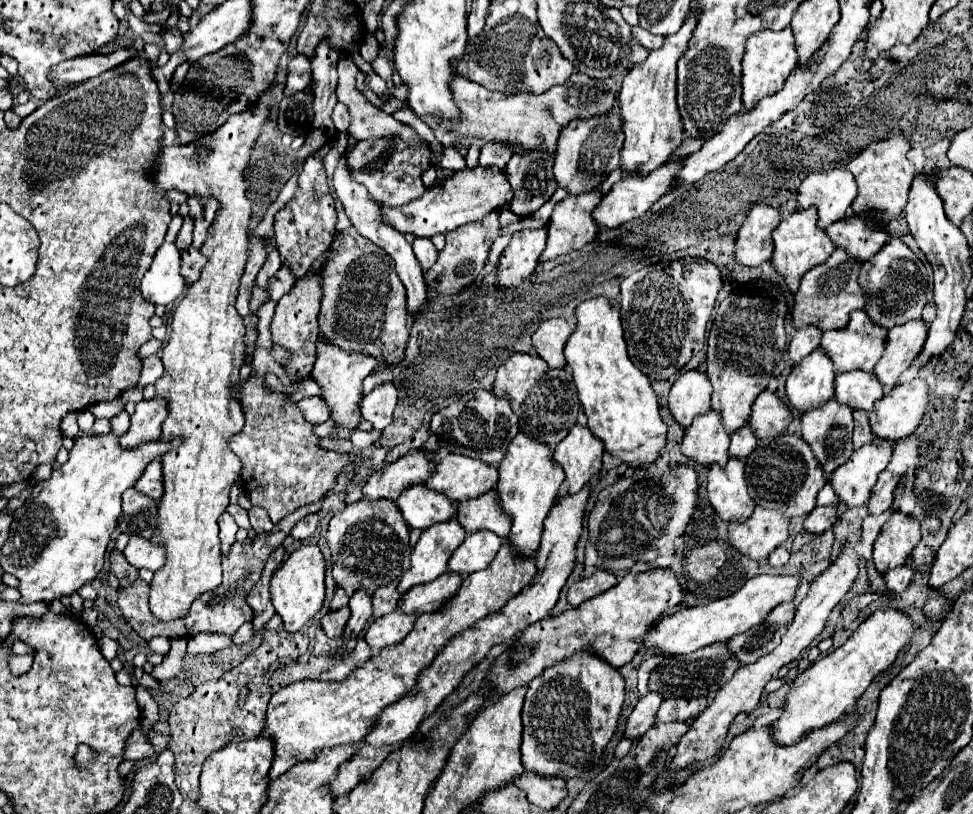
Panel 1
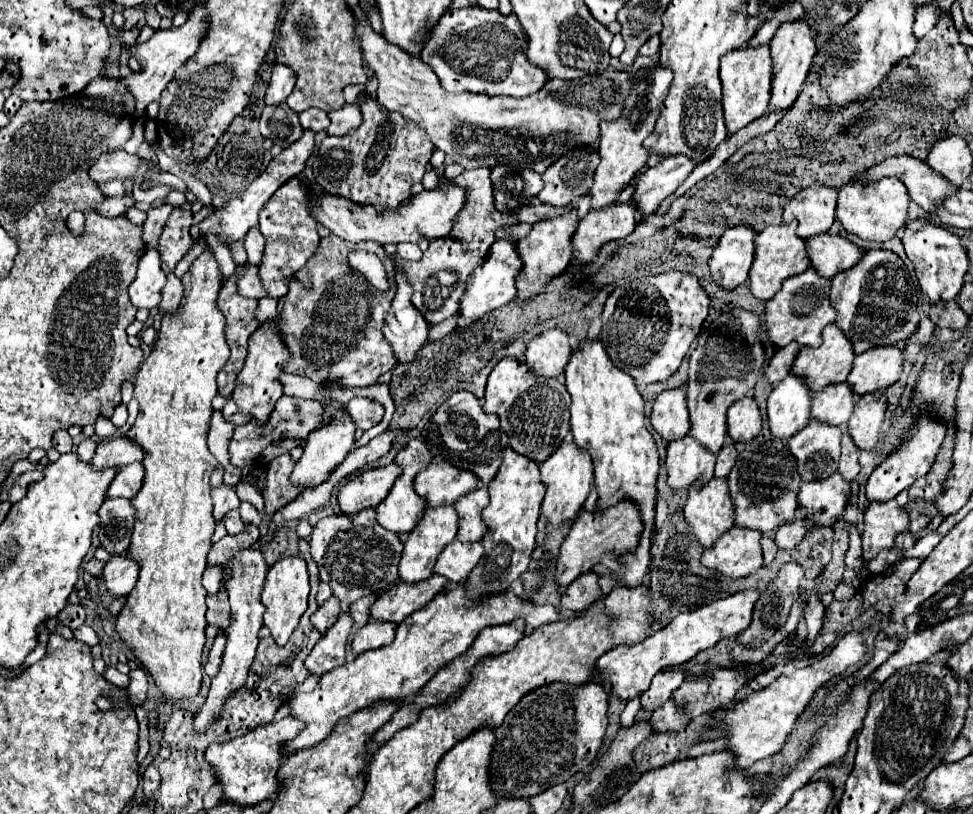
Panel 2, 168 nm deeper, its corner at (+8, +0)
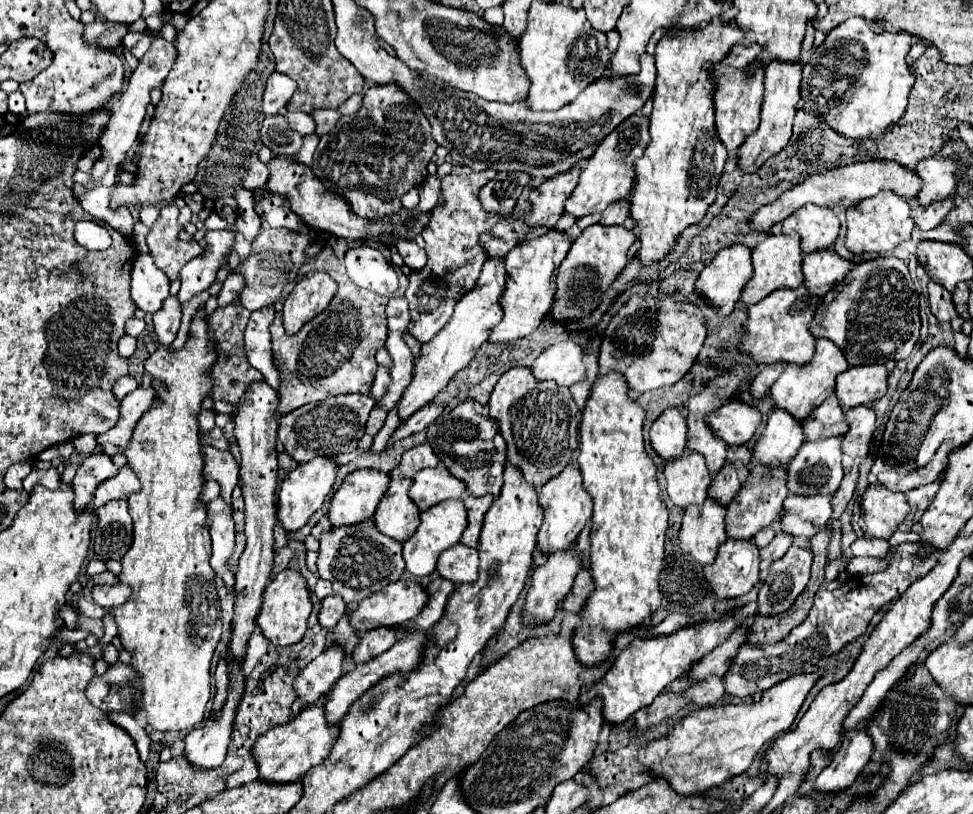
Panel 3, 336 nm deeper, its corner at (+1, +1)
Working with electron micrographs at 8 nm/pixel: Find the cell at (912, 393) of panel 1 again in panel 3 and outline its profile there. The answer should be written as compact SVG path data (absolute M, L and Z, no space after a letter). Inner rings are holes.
M870 405L852 407L846 411L846 419L848 419L850 429L842 443L844 453L848 453L852 457L866 457L870 453L872 435L874 435L874 427L876 427L874 409Z

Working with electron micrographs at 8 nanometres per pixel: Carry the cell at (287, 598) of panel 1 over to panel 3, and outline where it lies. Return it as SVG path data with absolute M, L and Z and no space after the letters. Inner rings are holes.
M284 569L266 585L264 603L262 603L256 623L260 625L264 637L270 639L270 643L286 647L286 645L298 643L304 637L306 619L308 619L310 611L312 611L312 601L310 601L310 593L308 593L304 575L296 569Z

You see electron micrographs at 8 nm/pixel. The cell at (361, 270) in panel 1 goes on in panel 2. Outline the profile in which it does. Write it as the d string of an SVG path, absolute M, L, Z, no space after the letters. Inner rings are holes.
M329 234L327 238L319 242L319 248L309 258L309 264L305 264L305 268L301 268L293 276L289 284L289 292L283 302L283 310L279 312L279 320L277 320L281 322L281 338L285 340L285 346L289 348L289 354L291 354L291 358L285 362L283 372L307 376L321 384L339 384L341 388L365 388L365 386L373 386L381 374L385 374L387 370L395 366L397 360L391 354L391 346L381 334L385 316L397 292L395 264L391 262L389 256L385 258L385 266L389 274L389 290L377 292L369 286L369 282L361 274L355 274L347 266L347 254L355 248L357 244L351 246L351 242L345 242Z

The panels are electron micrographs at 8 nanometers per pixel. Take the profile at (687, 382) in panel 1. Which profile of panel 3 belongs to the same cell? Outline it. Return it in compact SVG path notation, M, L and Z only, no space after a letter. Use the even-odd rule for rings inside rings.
M668 407L662 415L654 421L650 429L650 441L654 451L670 461L684 455L688 439L688 425L686 417L682 415L682 407Z

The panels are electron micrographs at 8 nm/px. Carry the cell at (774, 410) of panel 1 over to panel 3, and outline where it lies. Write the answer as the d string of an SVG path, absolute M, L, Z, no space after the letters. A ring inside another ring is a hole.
M740 399L728 401L724 407L720 407L708 417L710 429L728 445L748 443L756 433L760 421L762 421L762 415L758 407L748 405Z

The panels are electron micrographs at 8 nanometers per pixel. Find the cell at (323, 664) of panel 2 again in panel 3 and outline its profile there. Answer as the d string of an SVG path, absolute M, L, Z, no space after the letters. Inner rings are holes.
M334 643L312 663L308 663L294 681L298 697L302 697L304 703L312 703L318 701L322 695L326 695L328 689L332 689L332 685L344 673L342 671L344 657L346 657L344 647Z

